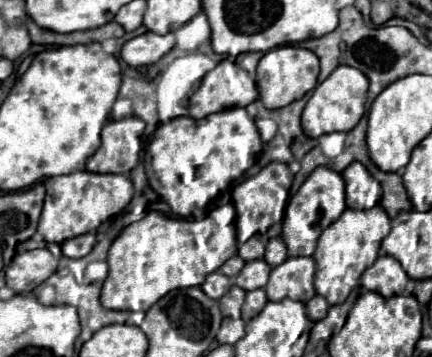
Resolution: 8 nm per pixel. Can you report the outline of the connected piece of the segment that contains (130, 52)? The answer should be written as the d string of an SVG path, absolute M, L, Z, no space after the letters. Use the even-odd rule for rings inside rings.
M143 33L139 37L129 39L121 47L121 59L129 63L131 67L141 67L141 65L151 65L159 61L165 53L169 53L175 45L173 33L167 35L157 35L157 33Z

